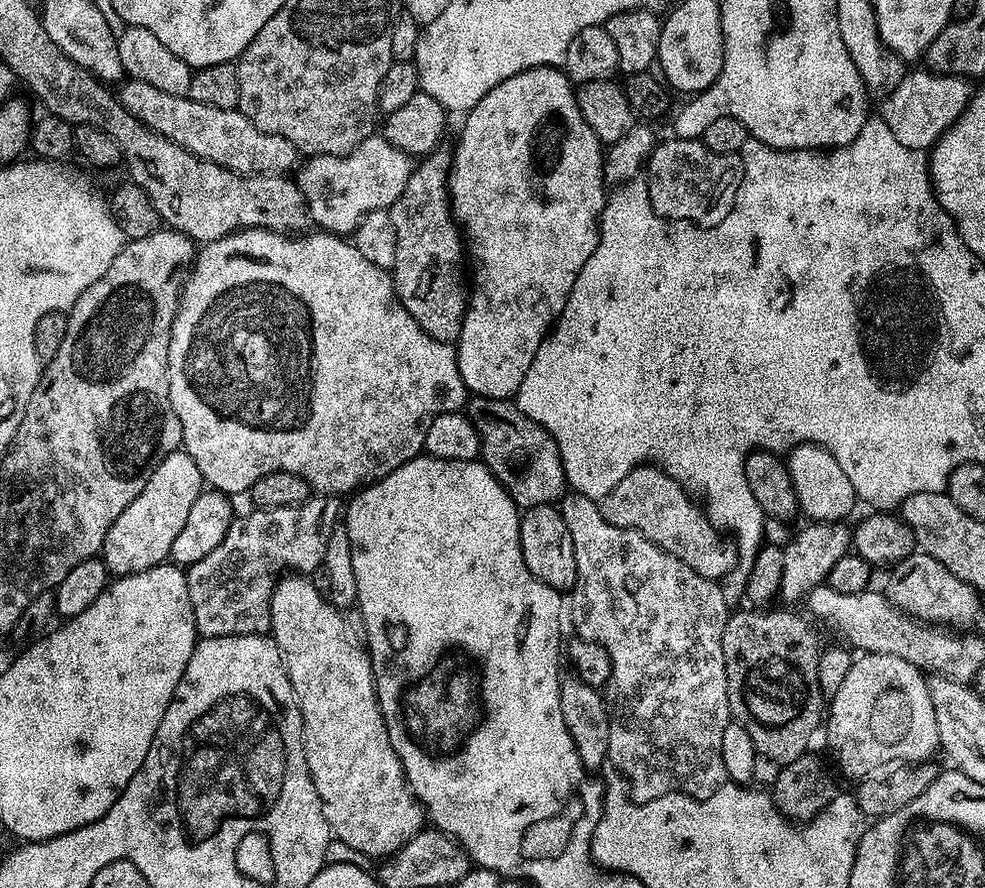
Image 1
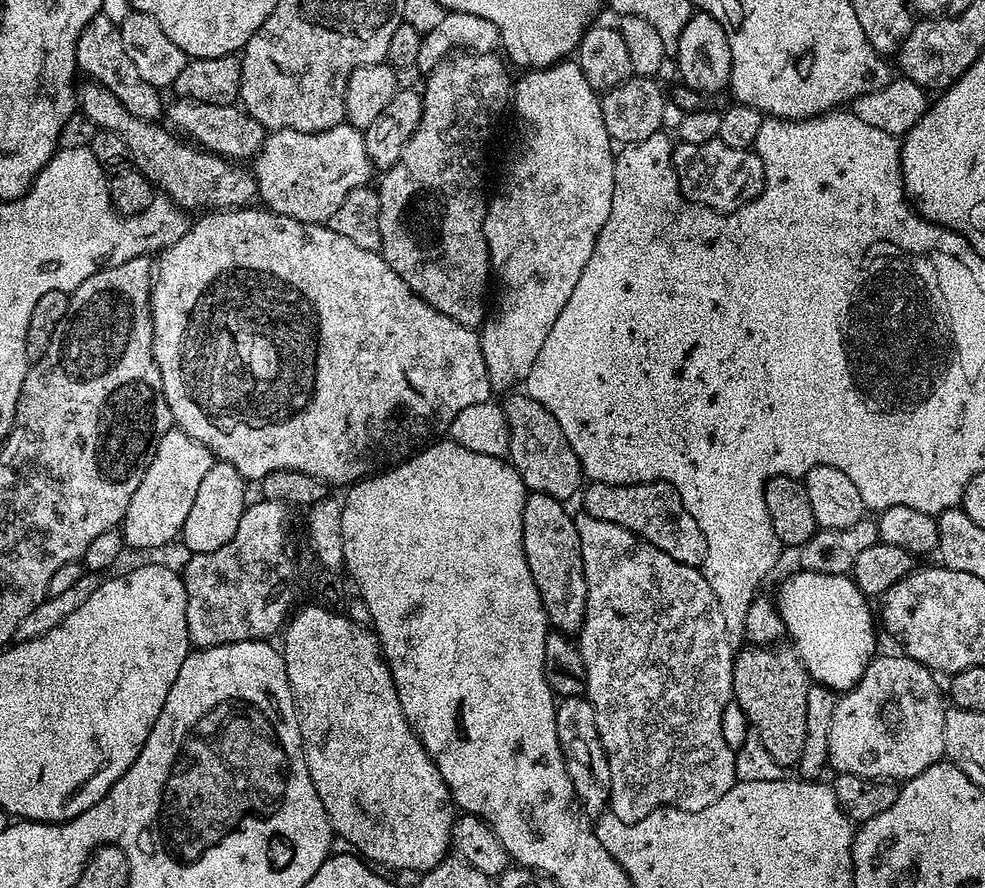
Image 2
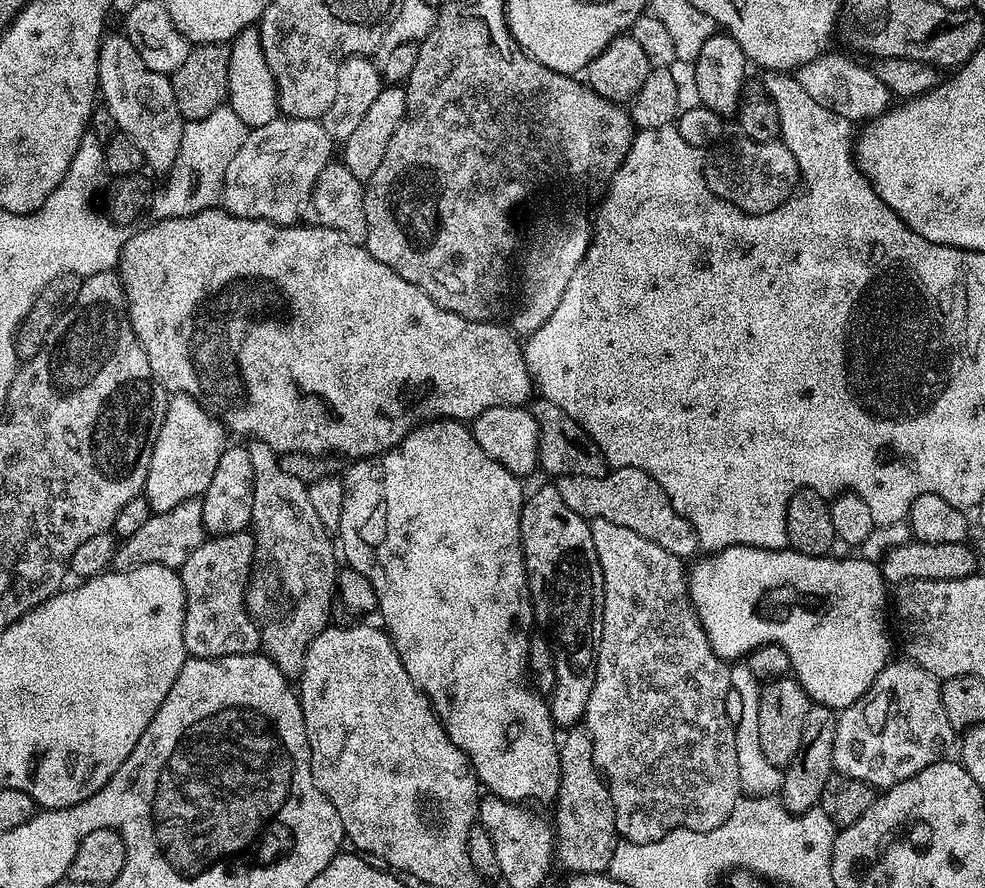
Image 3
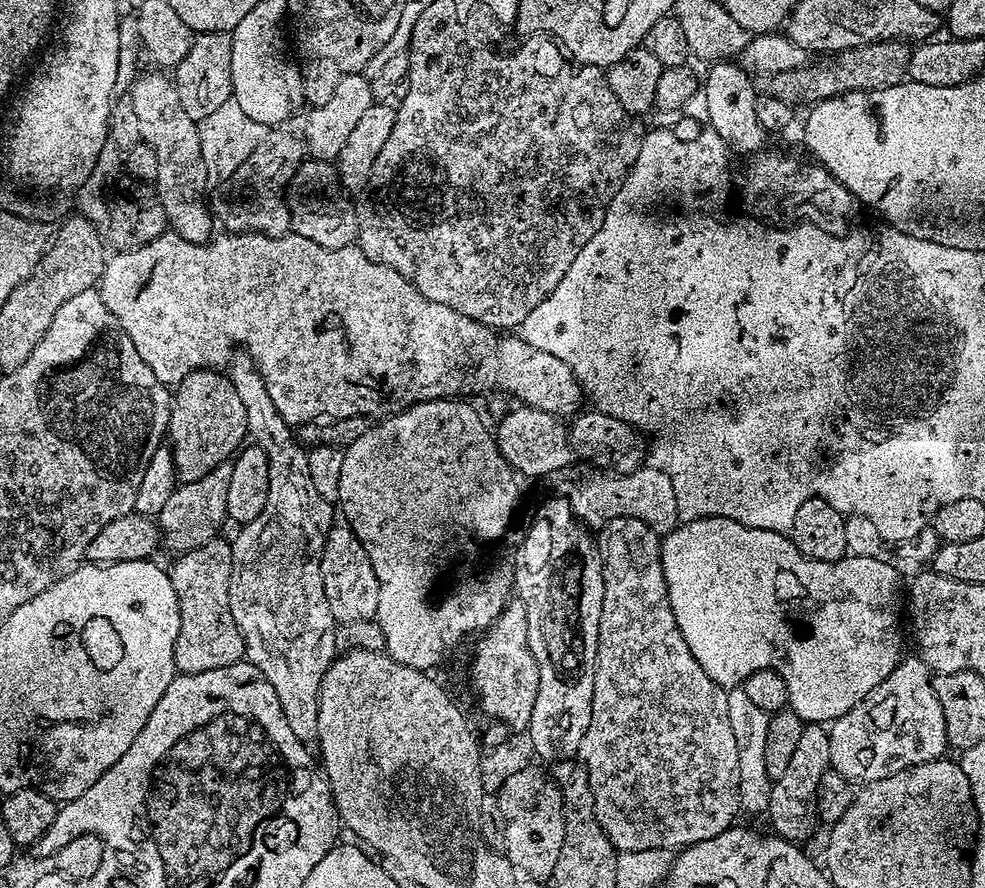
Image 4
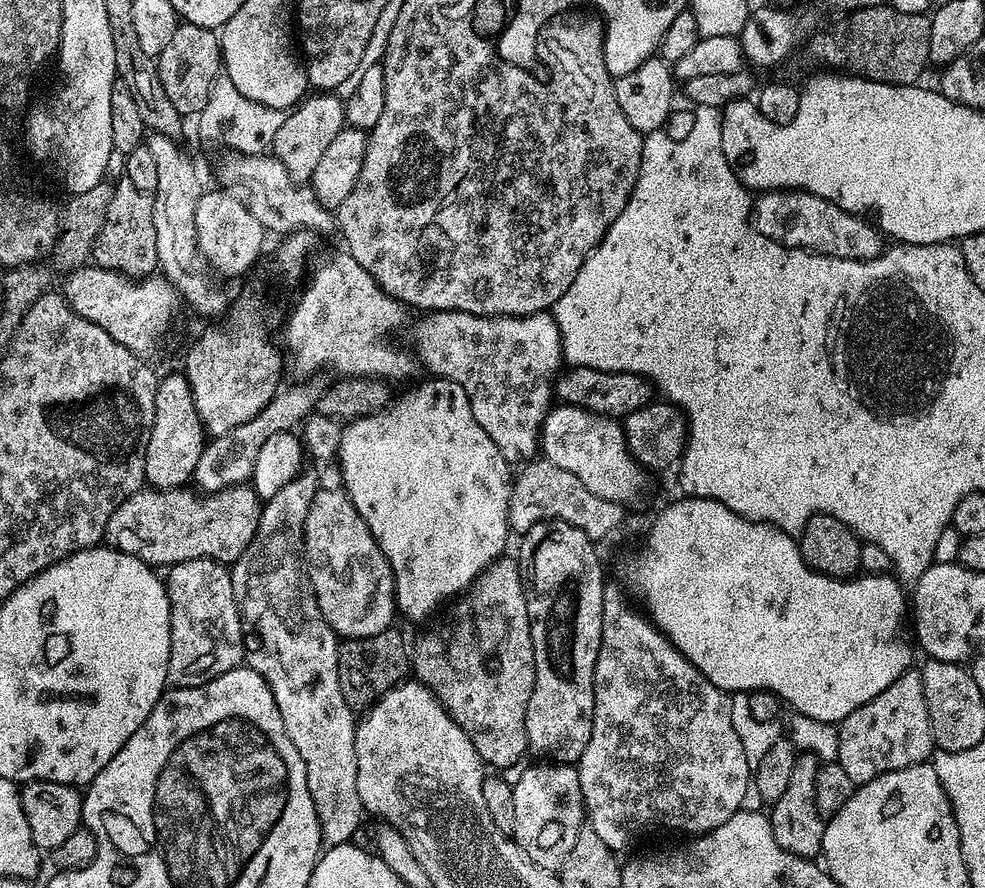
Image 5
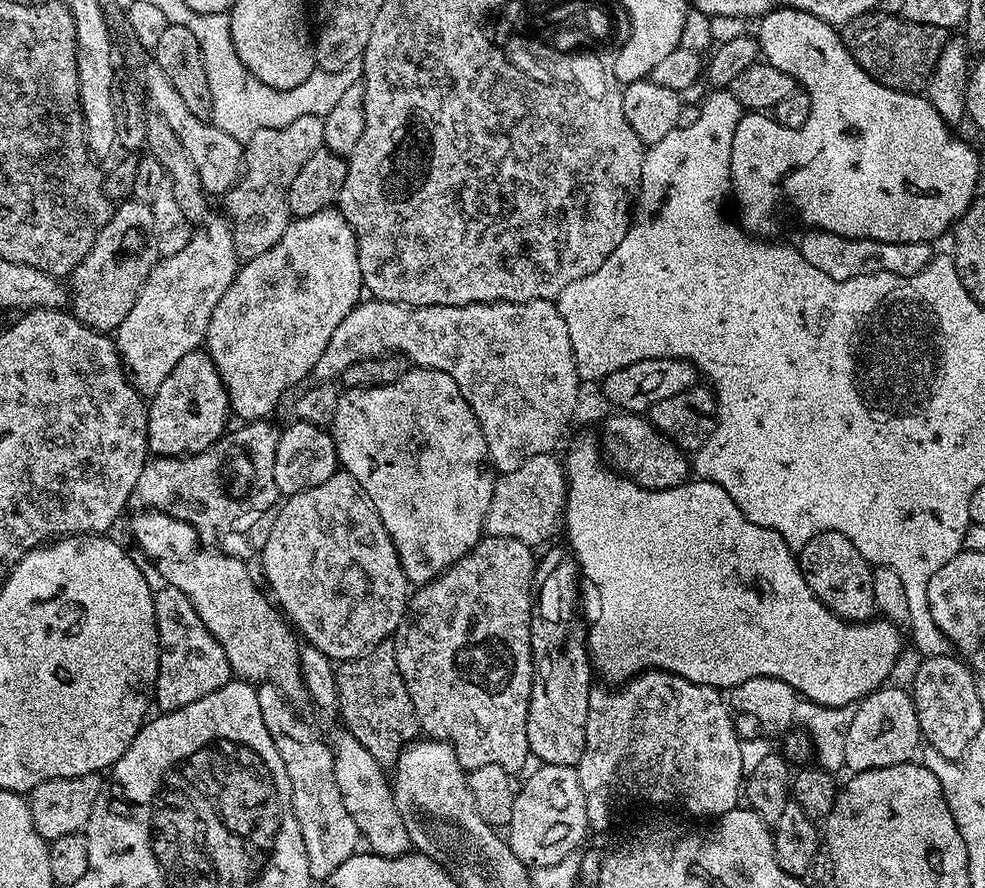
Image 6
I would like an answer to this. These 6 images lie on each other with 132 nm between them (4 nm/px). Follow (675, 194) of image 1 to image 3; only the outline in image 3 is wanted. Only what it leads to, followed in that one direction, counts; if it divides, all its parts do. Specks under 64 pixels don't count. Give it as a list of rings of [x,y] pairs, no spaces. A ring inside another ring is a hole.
[[[739,138],[733,144],[724,144],[712,157],[705,159],[702,164],[704,174],[704,186],[725,204],[732,204],[742,212],[759,214],[775,208],[777,204],[783,204],[790,193],[798,184],[798,169],[796,159],[791,147],[787,143],[780,144],[779,139],[767,140],[766,142],[754,142],[747,138]]]

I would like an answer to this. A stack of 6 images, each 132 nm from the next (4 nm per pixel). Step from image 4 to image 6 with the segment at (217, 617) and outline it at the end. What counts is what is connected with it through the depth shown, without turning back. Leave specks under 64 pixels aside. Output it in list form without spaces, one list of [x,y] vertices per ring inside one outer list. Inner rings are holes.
[[[166,587],[161,592],[155,593],[152,601],[156,615],[156,631],[160,634],[160,661],[154,704],[155,707],[160,707],[161,713],[170,714],[174,710],[182,710],[182,706],[189,707],[190,702],[198,702],[198,698],[206,698],[206,694],[214,694],[214,690],[226,686],[228,681],[233,679],[234,673],[226,658],[226,650],[222,650],[218,638],[214,638],[210,630],[206,630],[202,618],[198,618],[190,598],[182,594],[182,590]]]

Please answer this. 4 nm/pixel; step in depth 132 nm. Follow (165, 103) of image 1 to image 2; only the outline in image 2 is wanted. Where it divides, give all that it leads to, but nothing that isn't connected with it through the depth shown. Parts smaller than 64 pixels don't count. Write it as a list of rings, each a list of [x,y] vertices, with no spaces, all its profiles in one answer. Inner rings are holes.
[[[177,99],[175,103],[170,105],[169,108],[167,105],[166,116],[168,112],[169,120],[167,123],[181,137],[195,142],[201,149],[225,157],[232,162],[244,162],[247,156],[248,159],[255,157],[260,147],[264,144],[264,137],[266,135],[264,127],[253,116],[241,111],[239,107],[230,104],[226,106],[195,104],[192,100],[181,99]]]

